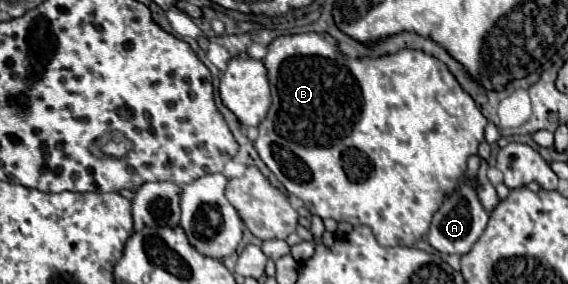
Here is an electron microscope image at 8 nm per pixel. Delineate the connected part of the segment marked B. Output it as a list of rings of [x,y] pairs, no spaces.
[[[296,34],[296,36],[280,36],[268,46],[268,54],[264,56],[264,66],[268,70],[268,82],[270,82],[270,94],[272,94],[272,106],[266,114],[266,118],[260,122],[260,134],[254,142],[262,162],[270,168],[270,172],[282,182],[288,194],[300,198],[304,206],[310,210],[310,214],[320,218],[334,218],[336,222],[350,222],[354,226],[368,226],[376,240],[382,246],[414,246],[420,238],[428,234],[430,220],[434,212],[444,204],[446,194],[452,194],[456,184],[462,178],[462,172],[466,172],[468,156],[478,154],[478,146],[484,140],[484,128],[488,120],[482,116],[474,100],[460,90],[458,82],[452,78],[448,68],[438,62],[436,58],[418,52],[418,50],[400,50],[398,54],[376,58],[376,60],[350,60],[336,48],[336,40],[330,34]]]

